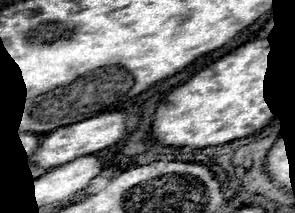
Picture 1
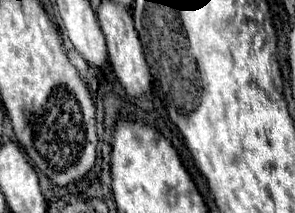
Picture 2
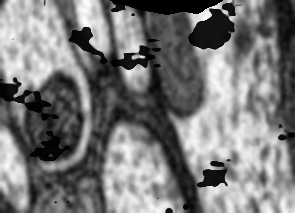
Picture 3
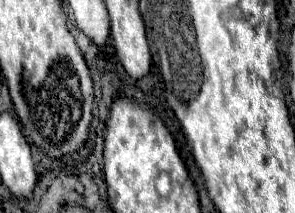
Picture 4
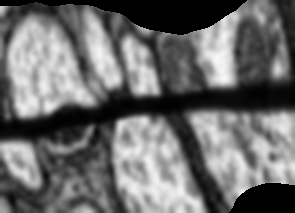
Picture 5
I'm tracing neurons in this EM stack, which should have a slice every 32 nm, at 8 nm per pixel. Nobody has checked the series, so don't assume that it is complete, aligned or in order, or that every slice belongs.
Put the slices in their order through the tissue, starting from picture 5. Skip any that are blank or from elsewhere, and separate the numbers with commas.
5, 1, 3, 2, 4

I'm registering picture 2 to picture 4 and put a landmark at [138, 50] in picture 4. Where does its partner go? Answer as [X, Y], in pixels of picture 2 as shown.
[138, 67]

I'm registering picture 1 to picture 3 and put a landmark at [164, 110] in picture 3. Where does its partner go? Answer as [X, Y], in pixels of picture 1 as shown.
[135, 93]

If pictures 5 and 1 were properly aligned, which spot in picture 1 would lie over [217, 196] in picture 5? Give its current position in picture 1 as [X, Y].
[246, 33]

